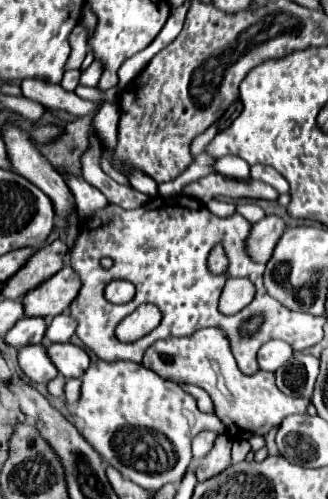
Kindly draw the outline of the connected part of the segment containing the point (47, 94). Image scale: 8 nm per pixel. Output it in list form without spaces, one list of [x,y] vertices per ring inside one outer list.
[[[22,80],[20,86],[26,98],[36,100],[50,110],[62,110],[72,116],[86,116],[86,114],[94,114],[96,110],[94,102],[82,100],[74,92],[66,92],[62,90],[62,86],[54,86],[44,80]]]

